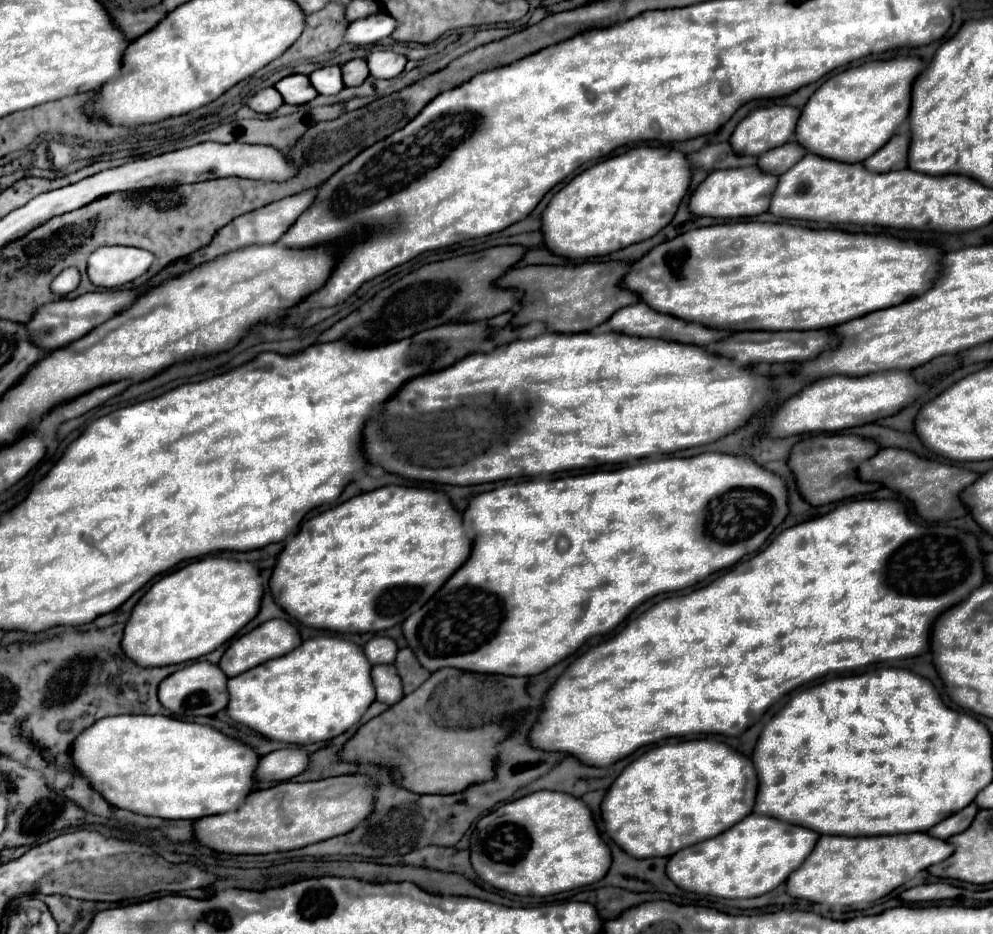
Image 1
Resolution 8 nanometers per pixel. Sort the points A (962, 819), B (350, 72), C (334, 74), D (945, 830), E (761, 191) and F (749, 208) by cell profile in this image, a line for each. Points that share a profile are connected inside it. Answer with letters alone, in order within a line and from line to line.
A D
B
C
E F

